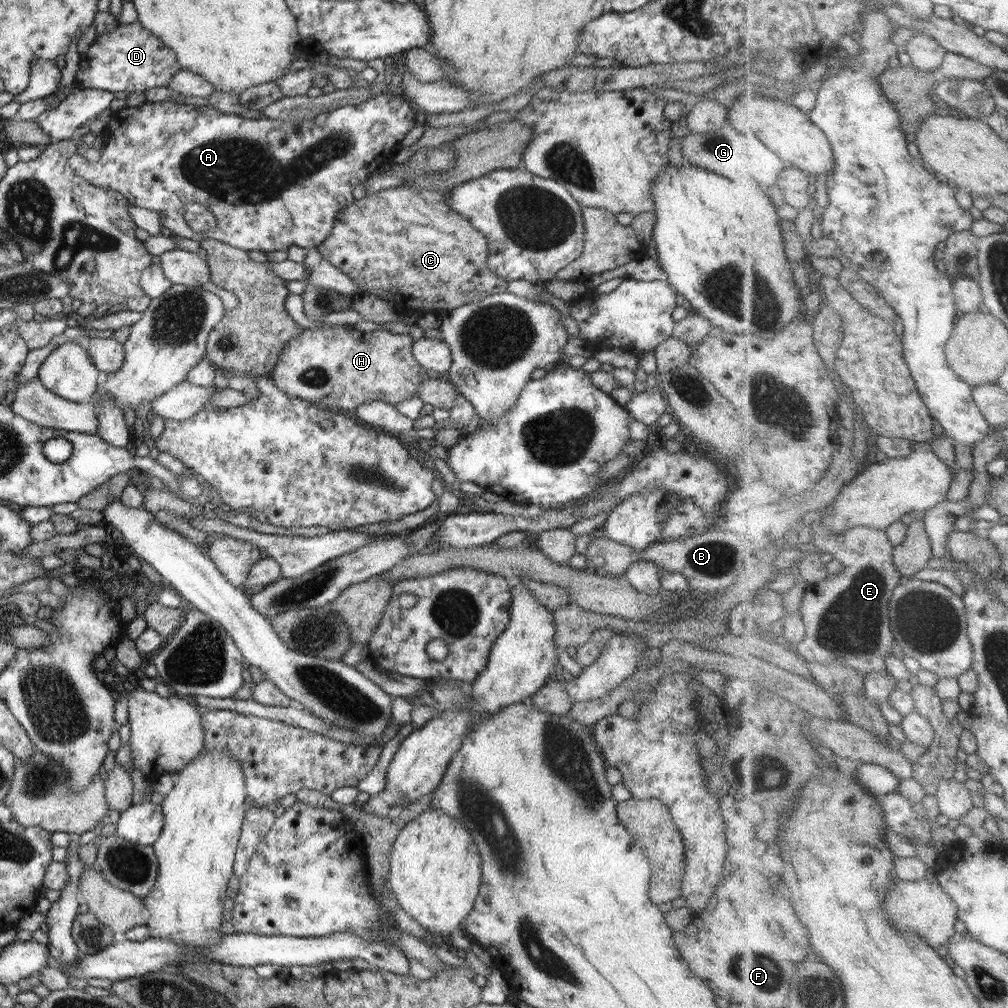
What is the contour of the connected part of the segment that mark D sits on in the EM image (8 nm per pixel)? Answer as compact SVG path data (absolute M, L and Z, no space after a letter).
M138 21L131 24L119 23L112 34L97 36L90 44L89 52L83 55L81 71L75 78L78 88L109 90L127 93L144 92L158 86L167 86L169 80L181 69L176 54Z

